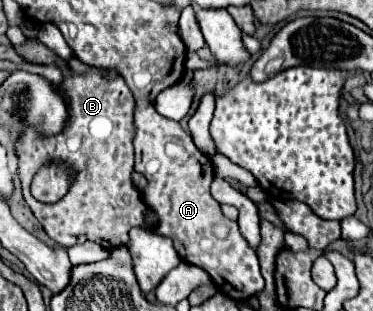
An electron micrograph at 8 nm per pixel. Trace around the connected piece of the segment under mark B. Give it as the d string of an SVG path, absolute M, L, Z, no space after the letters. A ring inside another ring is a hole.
M90 69L86 73L72 71L70 77L66 77L60 85L56 85L56 91L62 93L62 97L68 105L68 119L66 119L62 133L44 137L44 135L36 133L34 129L24 129L24 133L20 133L20 137L18 137L16 157L18 157L18 177L22 183L22 197L28 203L28 207L32 209L34 217L44 227L44 231L48 233L48 237L52 237L62 247L70 247L78 241L94 241L94 243L100 243L108 251L114 247L126 245L128 231L132 227L144 227L144 229L148 227L146 225L146 205L142 201L142 193L136 189L136 185L132 181L132 171L134 171L134 147L132 147L134 97L122 77L110 79L106 75L106 71L102 71L102 69ZM66 135L70 135L70 145L72 145L72 141L76 141L74 151L72 151L72 147L68 147ZM50 159L68 159L70 165L78 167L78 175L76 175L76 181L74 181L70 193L64 199L60 199L54 205L44 205L30 195L28 187L30 187L34 171L38 171L38 167Z

